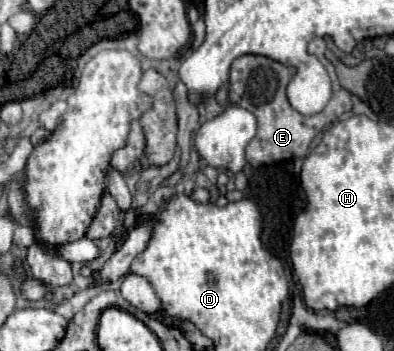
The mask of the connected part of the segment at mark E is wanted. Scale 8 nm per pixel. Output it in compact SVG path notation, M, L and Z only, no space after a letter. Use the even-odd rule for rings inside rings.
M314 38L308 44L308 52L314 54L326 66L326 70L332 78L332 98L330 98L328 106L316 116L302 116L294 108L288 108L286 86L288 86L288 80L294 76L294 68L282 66L280 62L266 58L266 56L258 56L258 54L244 54L244 56L240 56L232 62L228 104L242 104L242 108L250 110L258 120L258 132L250 140L250 144L246 146L246 162L252 168L258 168L258 166L264 166L264 164L274 164L274 162L280 162L280 160L306 156L308 146L318 136L318 132L322 132L326 126L330 126L332 120L350 112L350 108L352 108L350 94L338 84L336 72L332 70L332 62L326 60L324 50L326 50L326 44L324 44L322 38Z

